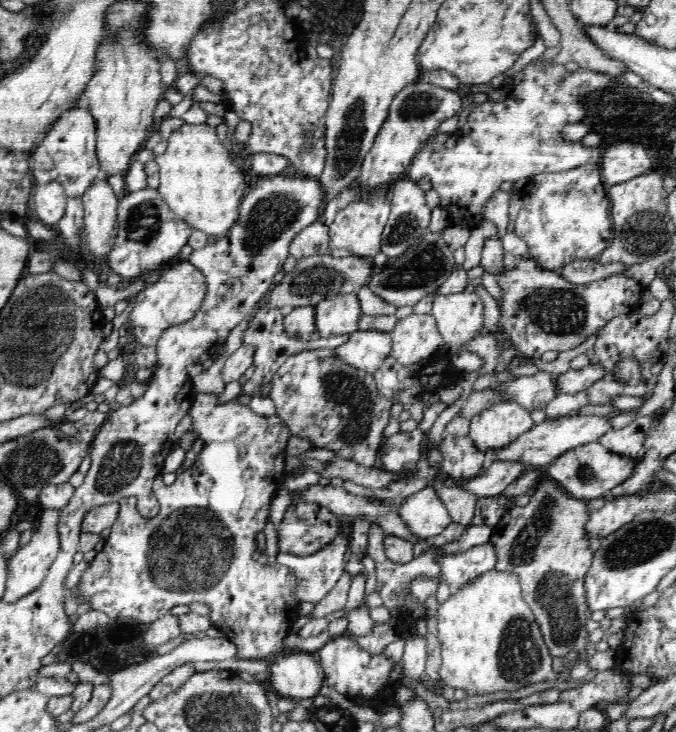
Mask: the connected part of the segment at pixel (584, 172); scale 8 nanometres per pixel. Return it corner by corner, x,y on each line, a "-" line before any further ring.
596,162
564,172
534,175
520,190
522,207
513,232
524,240
532,258
544,268
559,270
576,260
595,259
614,238
607,189

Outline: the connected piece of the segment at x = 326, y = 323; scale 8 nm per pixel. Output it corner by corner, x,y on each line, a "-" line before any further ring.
340,293
315,305
314,322
321,337
342,336
359,330
360,301
356,293

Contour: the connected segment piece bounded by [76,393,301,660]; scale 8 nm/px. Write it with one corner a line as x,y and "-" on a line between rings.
196,393
189,415
192,417
193,430
198,438
204,440
204,446
196,456
196,462
192,464
192,468
177,472
177,478
174,484
166,486
163,482
163,474
157,476
154,485
152,486
152,493
158,500
159,511
156,516
143,517
137,510
138,499
136,497
122,498
118,502
118,516
111,526
111,533
105,539
103,549
88,562
87,569
83,572
79,583
76,585
81,592
81,597
78,598
78,603
81,604
89,598
91,608
96,611
102,611
106,613
110,619
116,618
132,618
142,624
149,624
156,622
161,616
168,614
168,610
178,604
189,605
191,602
203,602
208,604
211,608
211,612
208,618
213,622
212,627
215,627
224,634
224,637
229,639
236,648
237,658
248,659
264,659
265,657
272,657
272,654
282,648
282,642
284,638
294,631
293,625
298,620
300,614
298,613
298,607
301,602
296,597
296,586
298,586
298,579
296,575
292,573
292,569
281,566
280,564
274,564
274,566
268,567
264,564
258,563
252,559
252,553
256,547
256,535
263,530
268,515
270,512
270,505
274,496
279,490
282,489
282,484
285,482
285,455
288,439
291,438
290,430
288,426
276,415
272,413
270,418
266,416
257,416
249,406
243,406
238,398
227,401
225,404
218,405
218,395
208,395
208,393

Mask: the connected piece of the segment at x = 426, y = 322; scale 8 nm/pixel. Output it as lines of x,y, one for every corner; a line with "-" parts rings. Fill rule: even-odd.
411,313
397,320
390,335
391,358
404,367
430,361
444,345
438,325
431,313

